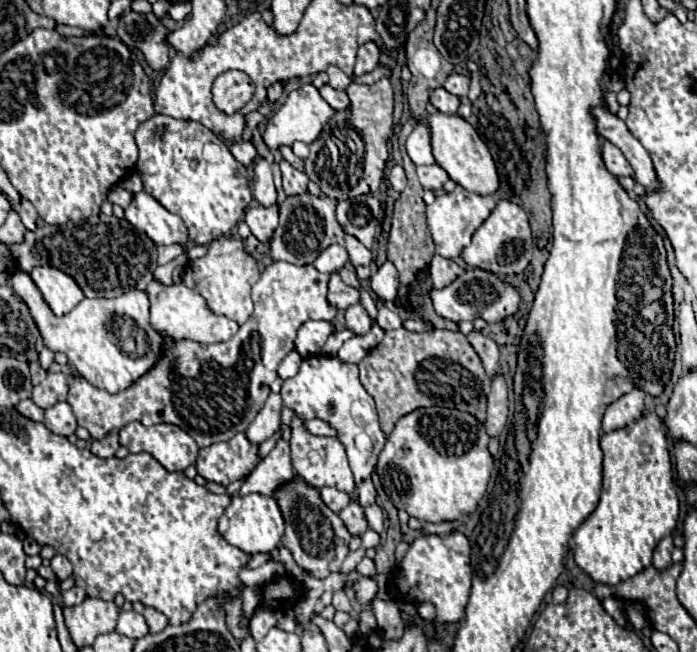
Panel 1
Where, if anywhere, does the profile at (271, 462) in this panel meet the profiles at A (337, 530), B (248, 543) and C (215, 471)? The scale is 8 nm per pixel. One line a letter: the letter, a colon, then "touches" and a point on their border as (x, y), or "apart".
A: touches (281, 483)
B: touches (254, 492)
C: touches (252, 469)

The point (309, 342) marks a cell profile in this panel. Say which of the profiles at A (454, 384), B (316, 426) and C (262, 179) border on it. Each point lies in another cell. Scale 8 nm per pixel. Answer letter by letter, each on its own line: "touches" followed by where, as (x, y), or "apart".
A: apart
B: apart
C: apart

